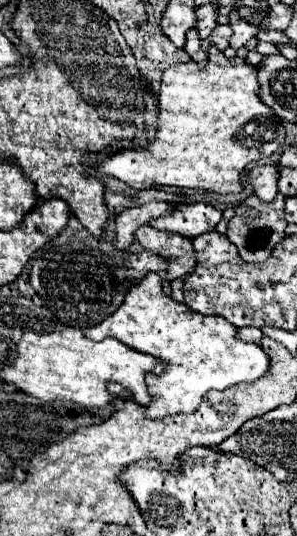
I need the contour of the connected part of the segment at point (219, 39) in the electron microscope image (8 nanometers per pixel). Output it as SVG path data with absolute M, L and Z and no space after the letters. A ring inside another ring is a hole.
M217 26L211 36L207 38L207 42L215 44L219 50L225 50L229 46L229 36L231 36L231 28L229 26Z

